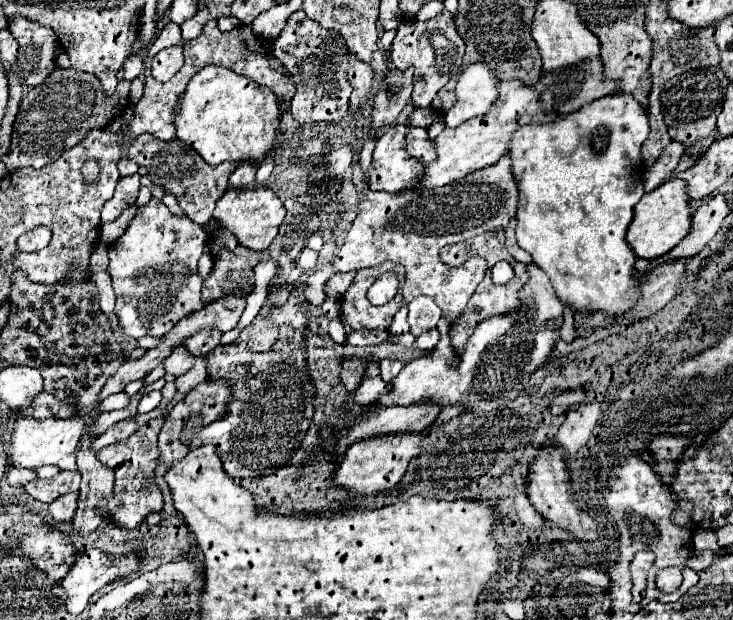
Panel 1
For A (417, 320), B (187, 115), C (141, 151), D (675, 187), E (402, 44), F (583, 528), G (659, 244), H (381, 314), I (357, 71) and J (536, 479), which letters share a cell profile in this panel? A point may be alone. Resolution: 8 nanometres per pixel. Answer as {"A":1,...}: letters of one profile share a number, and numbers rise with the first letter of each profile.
{"A":1,"B":2,"C":3,"D":4,"E":5,"F":6,"G":4,"H":7,"I":8,"J":6}

